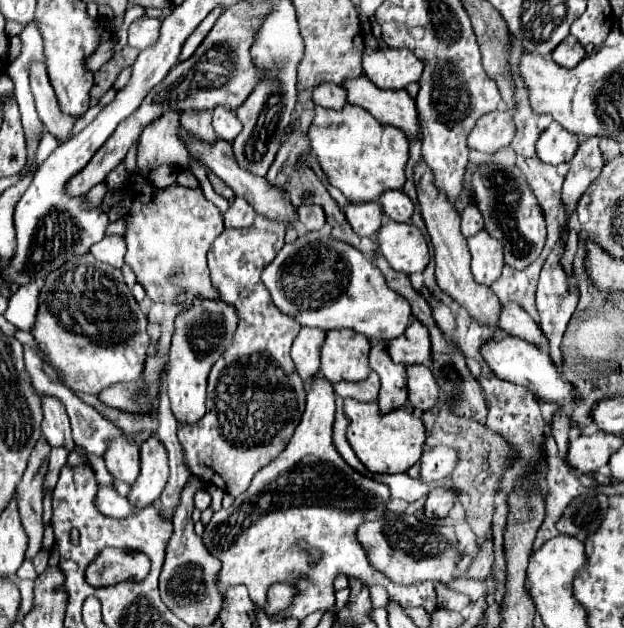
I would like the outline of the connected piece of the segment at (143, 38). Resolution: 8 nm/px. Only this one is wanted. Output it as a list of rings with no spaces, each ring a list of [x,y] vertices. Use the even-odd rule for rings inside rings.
[[[141,16],[129,26],[129,46],[137,50],[147,50],[159,40],[159,20],[151,16]]]

